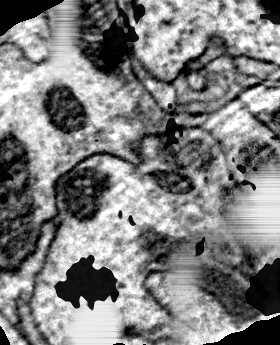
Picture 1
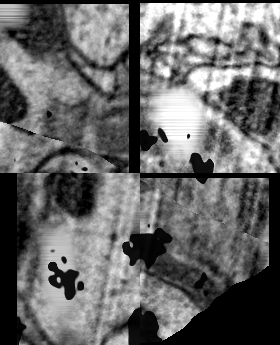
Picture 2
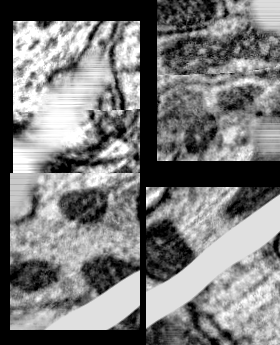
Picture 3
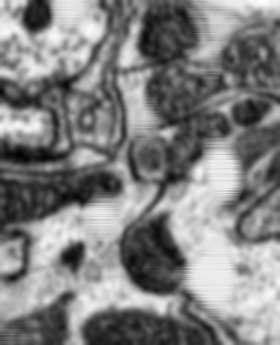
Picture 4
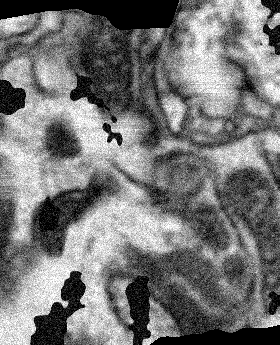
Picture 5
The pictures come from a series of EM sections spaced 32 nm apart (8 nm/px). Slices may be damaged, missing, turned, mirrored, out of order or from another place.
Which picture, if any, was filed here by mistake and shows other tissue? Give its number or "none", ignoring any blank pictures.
none

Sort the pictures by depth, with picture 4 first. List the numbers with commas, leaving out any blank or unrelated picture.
4, 5, 3, 1, 2

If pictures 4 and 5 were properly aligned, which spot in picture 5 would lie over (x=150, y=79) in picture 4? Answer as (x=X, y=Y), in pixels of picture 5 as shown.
(x=259, y=169)

